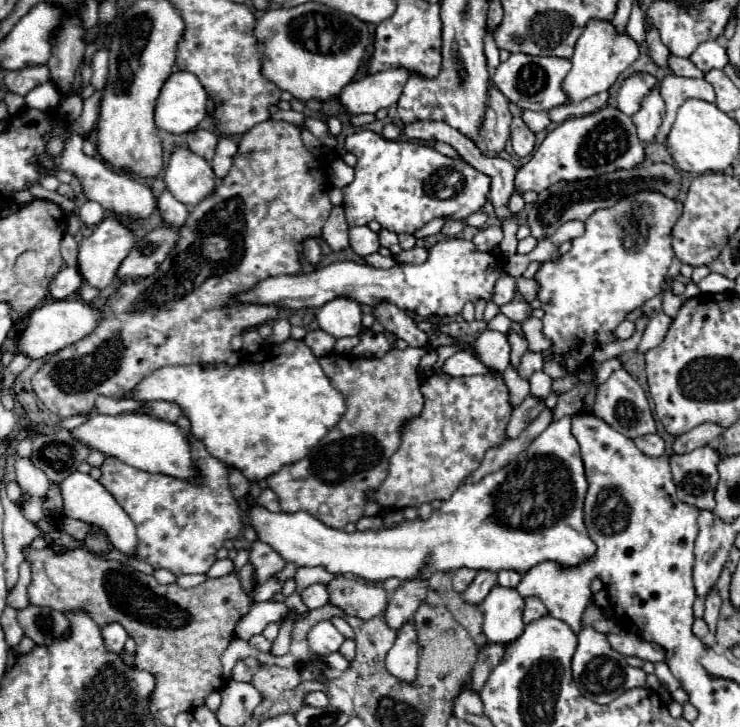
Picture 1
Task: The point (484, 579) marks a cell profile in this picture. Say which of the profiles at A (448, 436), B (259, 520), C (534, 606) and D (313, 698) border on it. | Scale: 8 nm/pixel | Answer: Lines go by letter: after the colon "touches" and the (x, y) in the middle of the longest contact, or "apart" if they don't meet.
A: apart
B: touches (487, 569)
C: apart
D: apart

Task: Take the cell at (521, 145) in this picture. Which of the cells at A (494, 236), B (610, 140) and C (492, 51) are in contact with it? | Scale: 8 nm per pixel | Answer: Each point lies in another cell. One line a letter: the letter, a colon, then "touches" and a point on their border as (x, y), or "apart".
A: apart
B: touches (532, 154)
C: apart

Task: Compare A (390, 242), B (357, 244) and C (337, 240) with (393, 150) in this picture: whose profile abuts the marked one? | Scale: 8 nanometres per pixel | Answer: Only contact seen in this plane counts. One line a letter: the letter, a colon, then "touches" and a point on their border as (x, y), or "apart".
A: touches (390, 231)
B: touches (358, 225)
C: touches (345, 215)

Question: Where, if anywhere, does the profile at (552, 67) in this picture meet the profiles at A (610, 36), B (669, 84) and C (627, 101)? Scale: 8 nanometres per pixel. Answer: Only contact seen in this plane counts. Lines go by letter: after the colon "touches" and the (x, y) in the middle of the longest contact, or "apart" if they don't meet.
A: touches (563, 79)
B: apart
C: apart

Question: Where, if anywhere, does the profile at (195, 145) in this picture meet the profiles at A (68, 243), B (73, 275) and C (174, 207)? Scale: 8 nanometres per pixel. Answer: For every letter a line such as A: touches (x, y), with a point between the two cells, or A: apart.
A: apart
B: apart
C: apart

